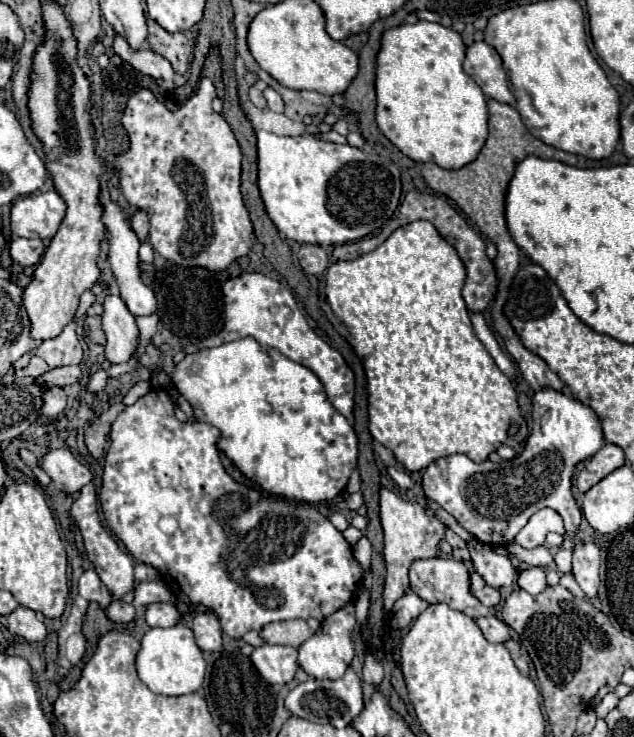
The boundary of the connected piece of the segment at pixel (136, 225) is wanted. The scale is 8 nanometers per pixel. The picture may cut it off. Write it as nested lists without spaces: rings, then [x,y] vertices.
[[[141,210],[135,212],[131,216],[131,226],[133,226],[133,230],[135,230],[135,234],[139,236],[141,242],[145,242],[149,238],[149,218],[147,218],[145,212],[141,212]]]

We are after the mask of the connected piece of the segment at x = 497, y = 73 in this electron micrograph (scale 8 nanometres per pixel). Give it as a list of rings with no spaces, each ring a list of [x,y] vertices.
[[[475,42],[467,48],[465,72],[479,84],[487,98],[493,98],[501,104],[515,104],[515,96],[509,90],[507,72],[503,68],[501,56],[485,42]]]

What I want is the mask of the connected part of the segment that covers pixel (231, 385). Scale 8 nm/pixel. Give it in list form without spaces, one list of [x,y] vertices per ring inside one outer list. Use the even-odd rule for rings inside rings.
[[[243,338],[189,354],[175,366],[173,384],[191,402],[199,422],[213,422],[213,426],[221,430],[219,448],[263,490],[313,504],[333,500],[345,490],[349,476],[357,466],[357,436],[345,416],[327,400],[319,378],[303,364],[293,362],[279,352],[263,350],[255,338]]]

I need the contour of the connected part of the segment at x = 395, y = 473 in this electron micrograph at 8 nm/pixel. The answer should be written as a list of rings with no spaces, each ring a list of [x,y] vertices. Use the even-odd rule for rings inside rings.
[[[387,467],[386,468],[389,475],[392,479],[397,483],[400,488],[410,489],[413,487],[414,482],[410,478],[410,475],[405,470],[397,470],[394,467]]]

